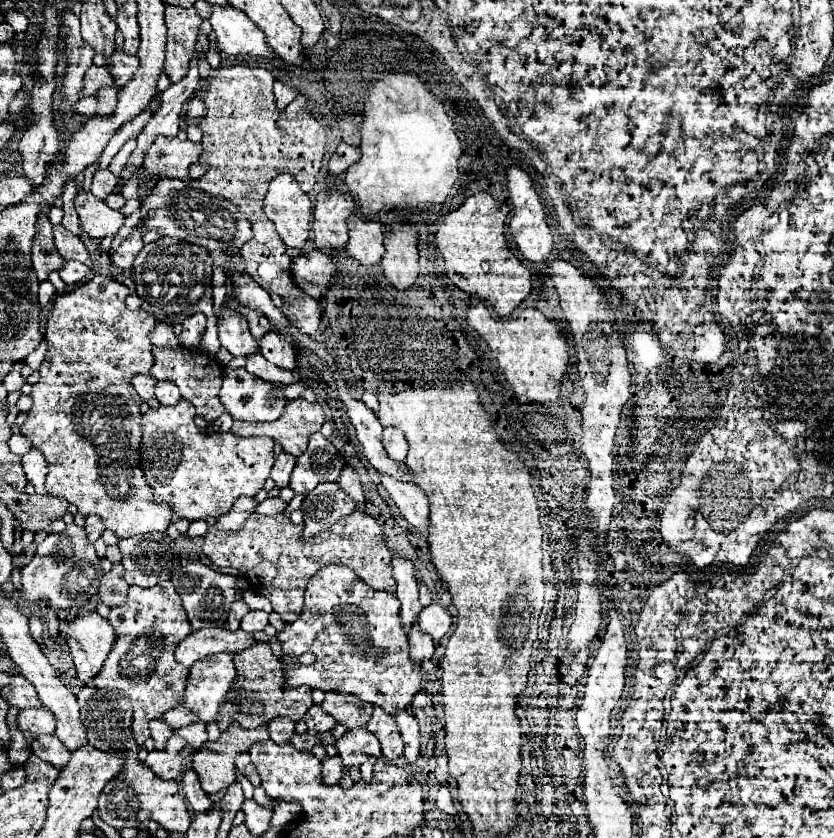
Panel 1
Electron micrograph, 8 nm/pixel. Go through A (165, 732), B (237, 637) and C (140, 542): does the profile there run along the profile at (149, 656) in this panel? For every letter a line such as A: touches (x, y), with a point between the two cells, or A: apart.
A: touches (149, 727)
B: touches (175, 649)
C: touches (150, 587)

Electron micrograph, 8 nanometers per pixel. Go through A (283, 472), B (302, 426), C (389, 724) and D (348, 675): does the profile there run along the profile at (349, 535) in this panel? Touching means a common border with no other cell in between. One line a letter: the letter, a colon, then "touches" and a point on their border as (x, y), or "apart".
A: apart
B: apart
C: apart
D: touches (345, 566)

